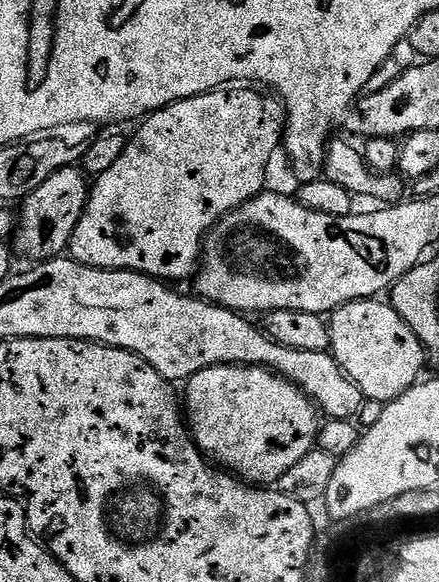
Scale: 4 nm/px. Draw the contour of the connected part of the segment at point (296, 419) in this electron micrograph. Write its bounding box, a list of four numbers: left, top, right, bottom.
[183,364,323,486]

